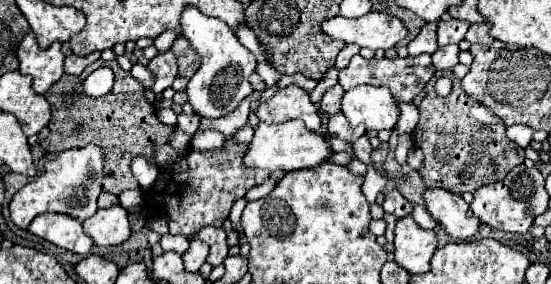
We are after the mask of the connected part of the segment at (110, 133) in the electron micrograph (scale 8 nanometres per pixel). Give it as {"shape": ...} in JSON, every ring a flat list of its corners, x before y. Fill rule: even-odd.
{"shape":[[94,61,89,65,81,75,75,77,74,75,64,74,62,79,50,87,50,91,46,91,46,101,50,103,52,109,52,119,50,119,50,135,40,141,40,145,48,151,48,153,60,153,66,149,82,149,84,145,98,145,102,147,102,153,106,155,106,171,104,171,104,191,120,195,126,189,136,189,138,181,134,179,132,171,130,171,130,163,134,159,134,155,142,155,144,159,154,161,156,151,168,141,168,137,174,133,174,125,164,125,152,103,148,103,148,99,144,97,144,87,140,85,140,81,136,81,128,71,120,69,120,65,116,61],[98,67,110,67,116,75,114,87,108,95,92,99,92,97,82,97,76,99,70,107,64,107,62,103,62,95,66,91,73,89,88,75,98,69],[76,125,82,125,84,131,76,137,72,137,72,129]]}

